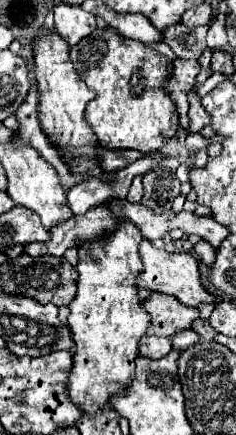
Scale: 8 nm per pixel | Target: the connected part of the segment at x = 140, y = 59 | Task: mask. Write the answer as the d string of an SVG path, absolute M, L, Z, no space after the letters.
M107 27L97 29L81 39L79 45L73 45L69 57L73 65L77 65L75 69L81 79L85 79L87 87L97 93L85 109L85 119L101 145L151 153L175 135L179 127L177 107L173 105L169 91L163 89L171 71L163 55L155 53L151 47L147 51L143 43L133 43L133 49L131 45L125 47L123 37Z

